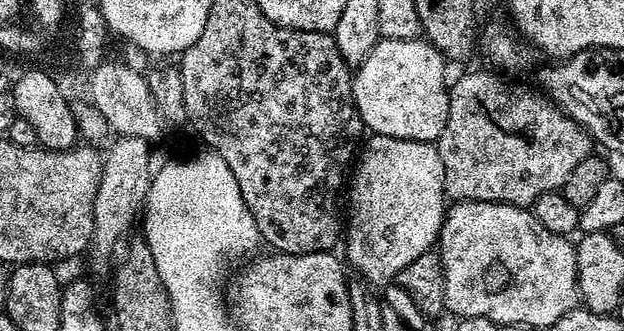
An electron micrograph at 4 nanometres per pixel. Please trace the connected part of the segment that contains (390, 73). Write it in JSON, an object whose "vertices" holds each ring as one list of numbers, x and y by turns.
{"vertices":[[421,38,412,41,396,41,382,39,376,45,369,58,357,68,353,76,354,104,363,124,371,127,374,135,387,135,397,139,411,139,417,143,434,143,444,133,446,122,450,116,450,93,448,79,446,83,446,67,448,60,430,43]]}

